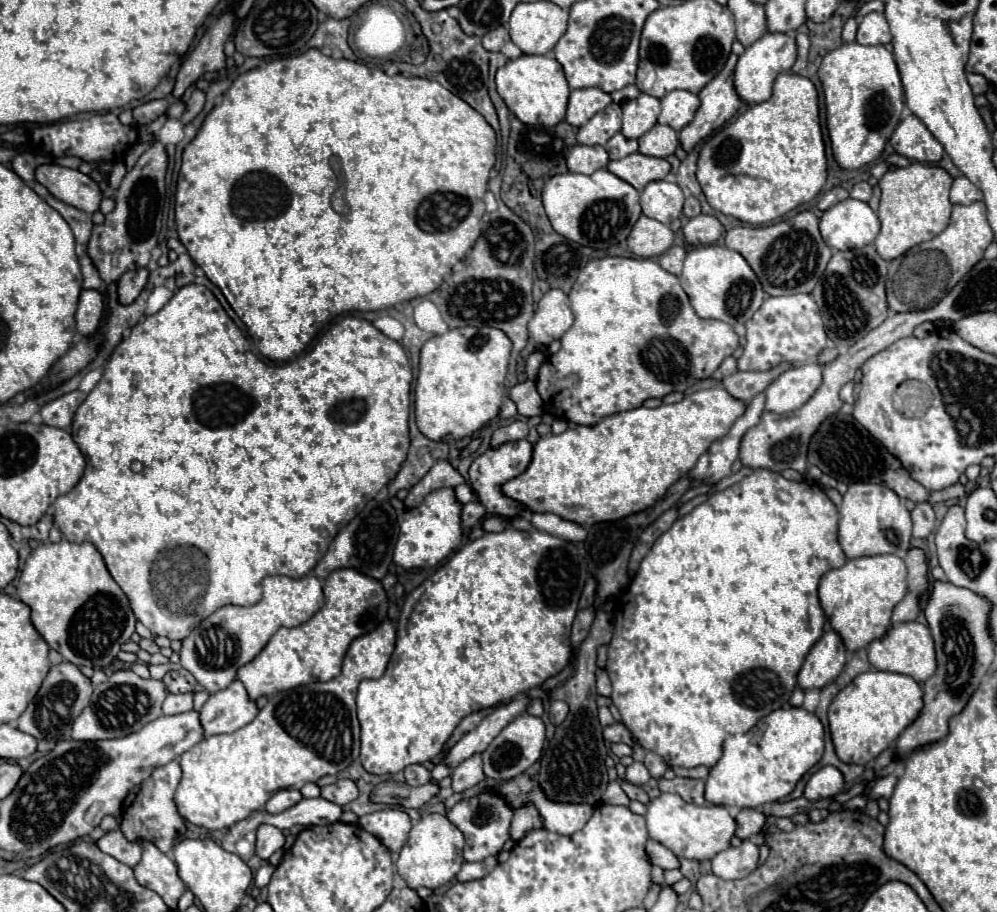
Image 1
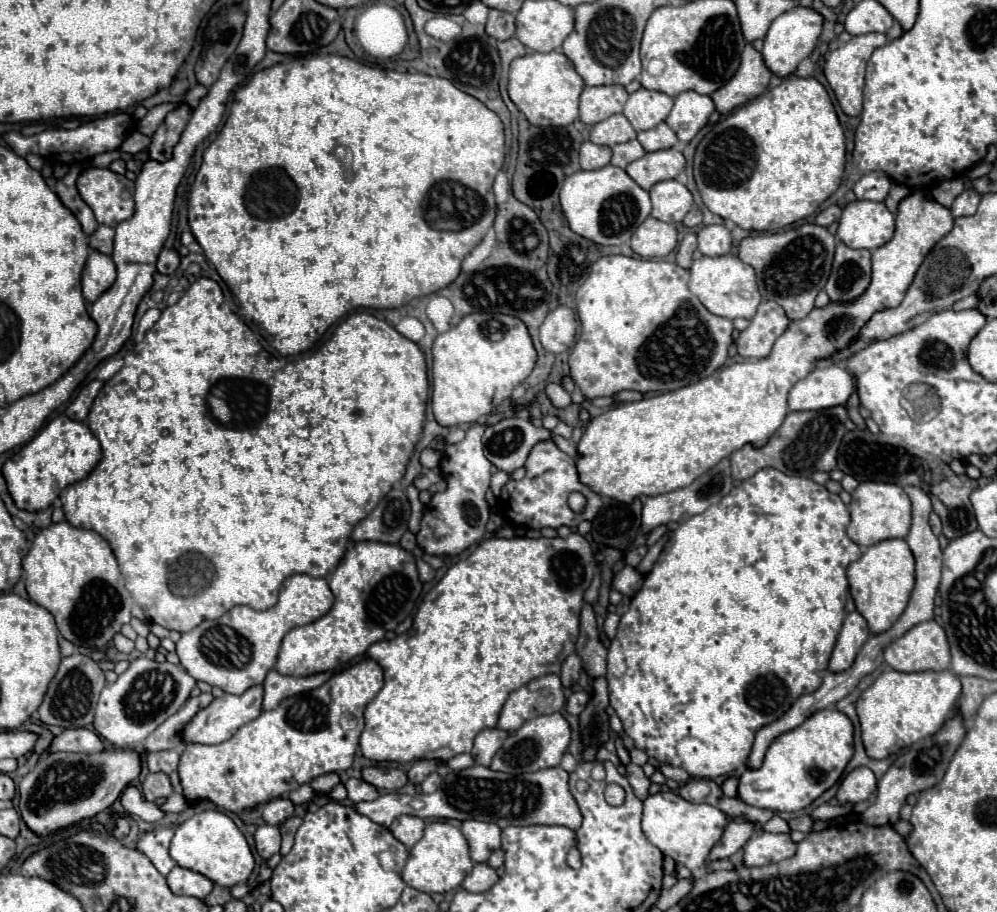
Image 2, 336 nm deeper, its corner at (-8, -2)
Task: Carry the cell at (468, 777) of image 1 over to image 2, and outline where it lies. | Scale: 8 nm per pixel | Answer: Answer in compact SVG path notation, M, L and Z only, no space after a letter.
M484 729L476 739L474 739L474 747L472 747L472 757L478 765L490 767L492 757L496 755L496 751L502 747L504 739L508 737L506 731L502 729Z

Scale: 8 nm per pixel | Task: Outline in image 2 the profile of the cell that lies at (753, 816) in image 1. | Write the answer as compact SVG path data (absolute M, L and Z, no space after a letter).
M732 821L732 823L728 823L726 829L724 829L722 839L710 851L710 859L726 859L726 857L734 855L736 851L740 851L744 847L744 843L752 837L754 829L756 827L750 821Z

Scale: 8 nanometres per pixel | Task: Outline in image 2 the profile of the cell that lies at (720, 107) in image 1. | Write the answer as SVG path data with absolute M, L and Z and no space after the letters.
M748 43L742 51L742 61L734 77L724 87L712 93L716 111L720 115L726 115L736 107L742 107L742 103L756 99L768 87L770 77L772 73L766 69L762 55Z

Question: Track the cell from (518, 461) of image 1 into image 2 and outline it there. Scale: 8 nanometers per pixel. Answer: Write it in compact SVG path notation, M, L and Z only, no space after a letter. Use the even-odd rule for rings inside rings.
M552 441L536 443L528 455L524 469L526 469L526 477L520 481L508 481L500 493L502 509L504 509L506 517L510 517L512 523L526 525L532 529L542 529L542 527L556 529L560 525L576 527L580 521L592 521L594 515L600 511L602 497L578 481L574 459L568 457L566 453L562 453ZM572 491L580 491L586 497L586 507L582 513L574 513L568 507L568 495Z

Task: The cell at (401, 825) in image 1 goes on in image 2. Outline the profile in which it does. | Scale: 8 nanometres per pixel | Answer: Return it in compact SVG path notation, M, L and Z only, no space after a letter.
M402 815L390 825L390 831L400 843L404 843L410 849L422 837L424 821L416 815Z

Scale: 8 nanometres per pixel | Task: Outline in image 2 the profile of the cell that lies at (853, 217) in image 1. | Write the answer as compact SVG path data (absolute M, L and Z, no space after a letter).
M852 201L838 221L838 237L854 249L876 249L894 235L894 215L884 203Z

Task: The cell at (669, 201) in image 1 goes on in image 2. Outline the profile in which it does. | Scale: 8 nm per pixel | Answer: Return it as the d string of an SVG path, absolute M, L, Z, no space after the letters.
M660 181L648 191L650 195L650 215L666 221L680 223L684 215L692 209L692 193L678 181Z

